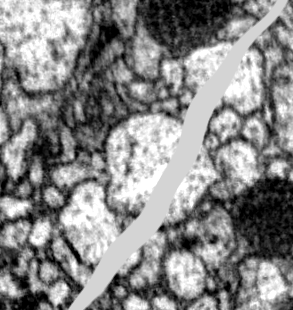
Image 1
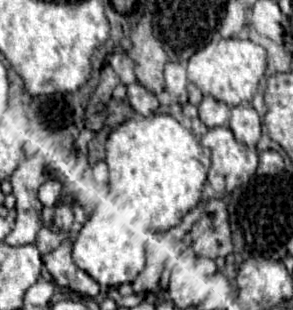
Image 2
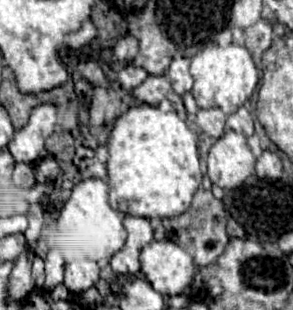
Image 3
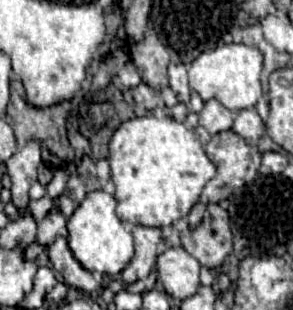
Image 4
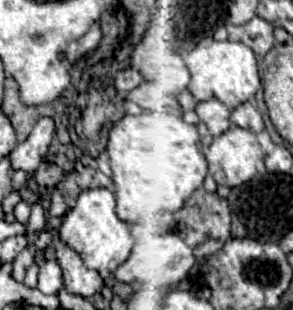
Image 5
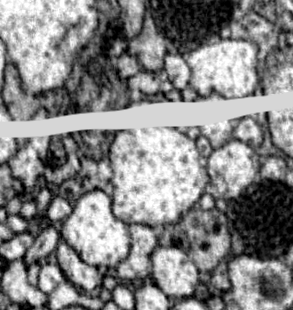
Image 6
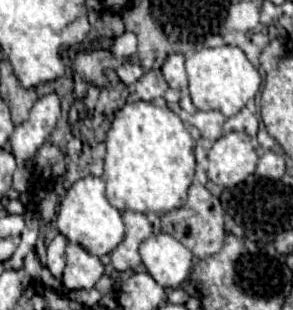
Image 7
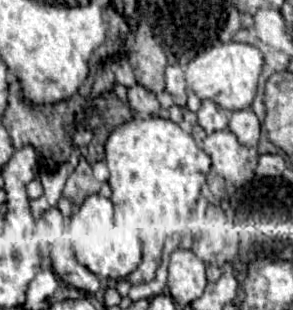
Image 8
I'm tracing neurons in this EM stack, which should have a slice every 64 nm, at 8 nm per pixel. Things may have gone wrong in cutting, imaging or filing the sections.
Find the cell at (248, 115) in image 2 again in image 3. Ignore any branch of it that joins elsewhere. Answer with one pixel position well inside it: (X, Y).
(242, 121)

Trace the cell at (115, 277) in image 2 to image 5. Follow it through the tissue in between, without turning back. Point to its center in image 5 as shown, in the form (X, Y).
(91, 228)

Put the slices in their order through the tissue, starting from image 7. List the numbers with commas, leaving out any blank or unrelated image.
7, 3, 5, 6, 1, 4, 8, 2

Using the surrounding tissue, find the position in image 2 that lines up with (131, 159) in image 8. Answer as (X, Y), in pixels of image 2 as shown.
(130, 155)

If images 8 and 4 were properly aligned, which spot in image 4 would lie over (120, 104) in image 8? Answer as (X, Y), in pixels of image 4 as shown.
(124, 104)

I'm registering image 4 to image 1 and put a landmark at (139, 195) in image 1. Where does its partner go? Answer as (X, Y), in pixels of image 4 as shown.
(147, 204)

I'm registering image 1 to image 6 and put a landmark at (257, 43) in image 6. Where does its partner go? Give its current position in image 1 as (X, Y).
(261, 51)

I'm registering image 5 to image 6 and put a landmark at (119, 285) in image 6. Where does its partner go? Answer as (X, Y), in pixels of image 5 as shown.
(119, 292)

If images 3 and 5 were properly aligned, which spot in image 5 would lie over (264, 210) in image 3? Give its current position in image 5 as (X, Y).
(268, 206)

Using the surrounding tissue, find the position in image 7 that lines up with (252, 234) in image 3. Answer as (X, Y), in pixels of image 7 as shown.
(251, 234)

